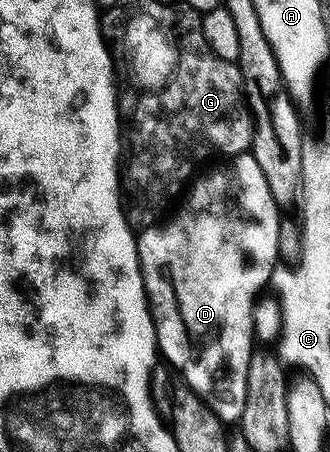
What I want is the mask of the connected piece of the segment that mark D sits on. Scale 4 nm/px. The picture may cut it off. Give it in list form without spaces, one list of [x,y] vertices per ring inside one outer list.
[[[237,154],[228,162],[231,163],[220,170],[200,173],[190,187],[191,195],[189,190],[182,199],[183,207],[162,224],[138,231],[135,247],[147,293],[147,307],[155,321],[158,353],[162,357],[164,354],[179,369],[178,377],[205,399],[223,423],[232,424],[238,423],[245,412],[251,345],[257,342],[253,312],[261,294],[259,289],[270,283],[271,274],[280,261],[277,228],[281,206],[273,192],[269,192],[269,184],[265,184],[265,176],[254,154]]]

